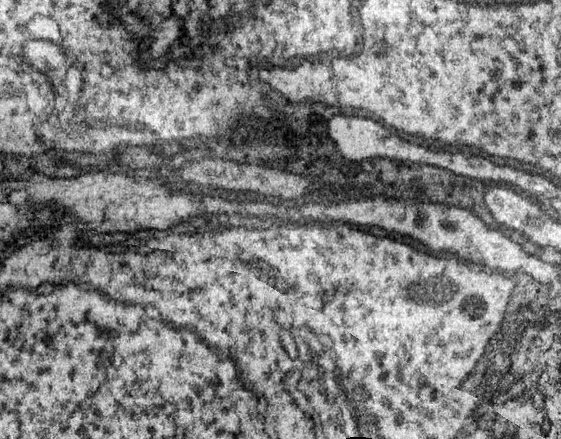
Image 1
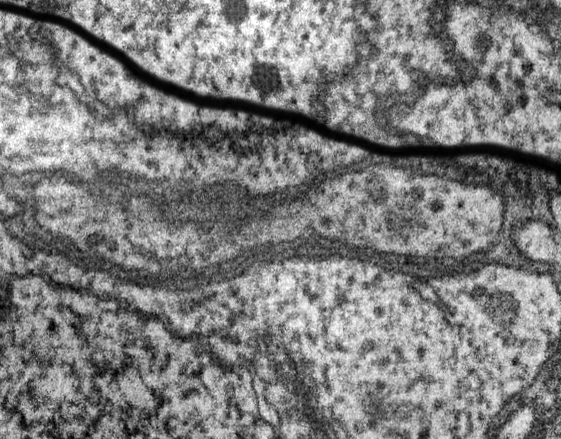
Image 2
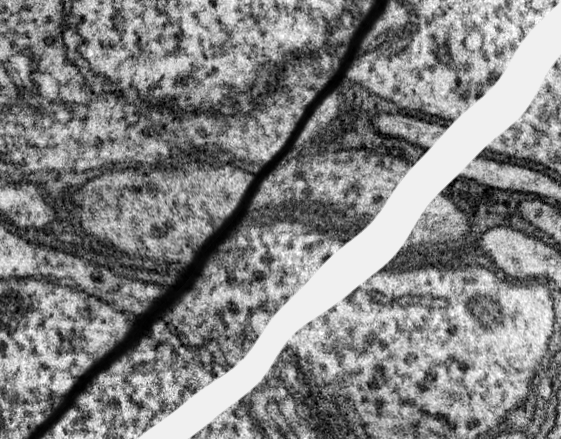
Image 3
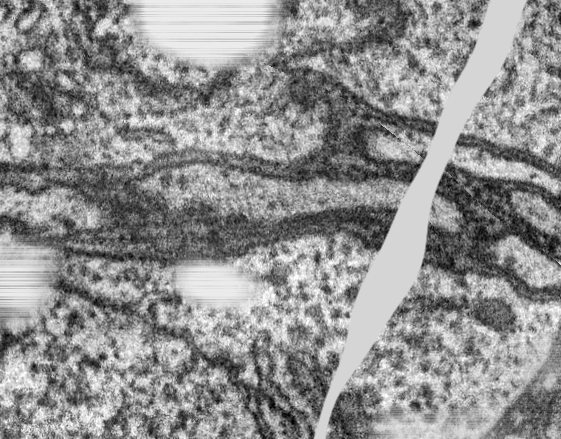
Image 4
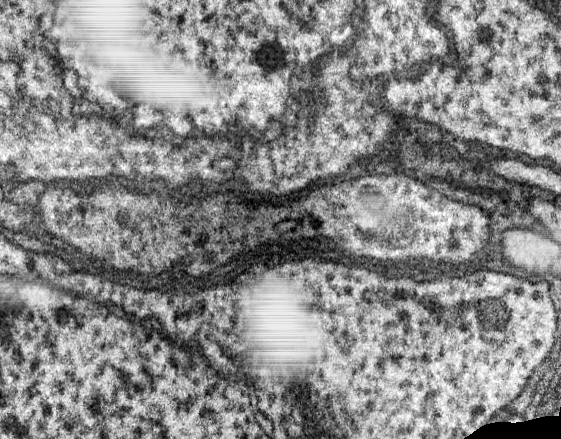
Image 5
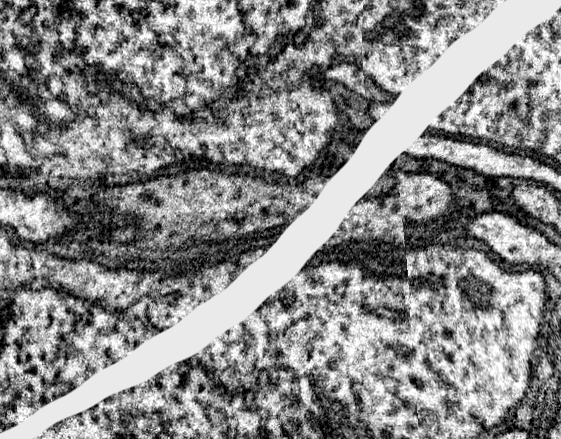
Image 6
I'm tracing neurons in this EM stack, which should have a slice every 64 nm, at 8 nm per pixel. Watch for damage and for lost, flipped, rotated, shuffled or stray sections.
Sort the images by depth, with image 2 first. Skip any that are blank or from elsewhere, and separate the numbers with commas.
2, 5, 3, 6, 4, 1

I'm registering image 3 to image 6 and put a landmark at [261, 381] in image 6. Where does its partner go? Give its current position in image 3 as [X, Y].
[225, 335]

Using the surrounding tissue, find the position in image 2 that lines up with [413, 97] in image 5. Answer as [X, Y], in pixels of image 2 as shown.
[408, 113]

